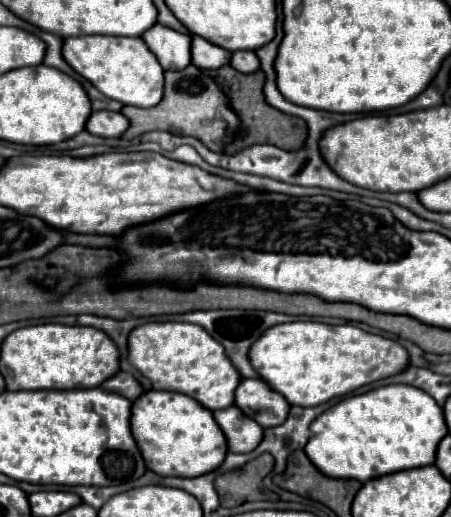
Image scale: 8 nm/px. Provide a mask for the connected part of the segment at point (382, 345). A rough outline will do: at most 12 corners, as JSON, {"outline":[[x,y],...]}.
{"outline":[[296,321],[250,347],[290,405],[314,407],[400,373],[396,341]]}

